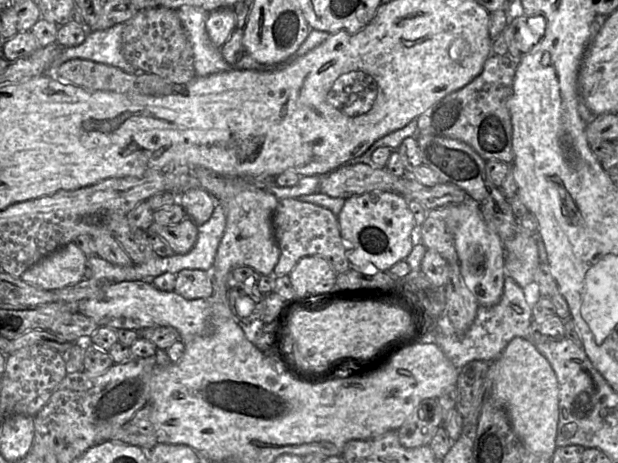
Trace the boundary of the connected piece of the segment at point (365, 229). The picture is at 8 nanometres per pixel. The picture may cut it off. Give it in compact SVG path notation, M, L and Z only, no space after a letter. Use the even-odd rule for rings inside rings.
M370 191L351 196L345 199L337 219L352 267L389 271L397 262L406 260L418 243L415 241L415 218L408 199L396 192Z

